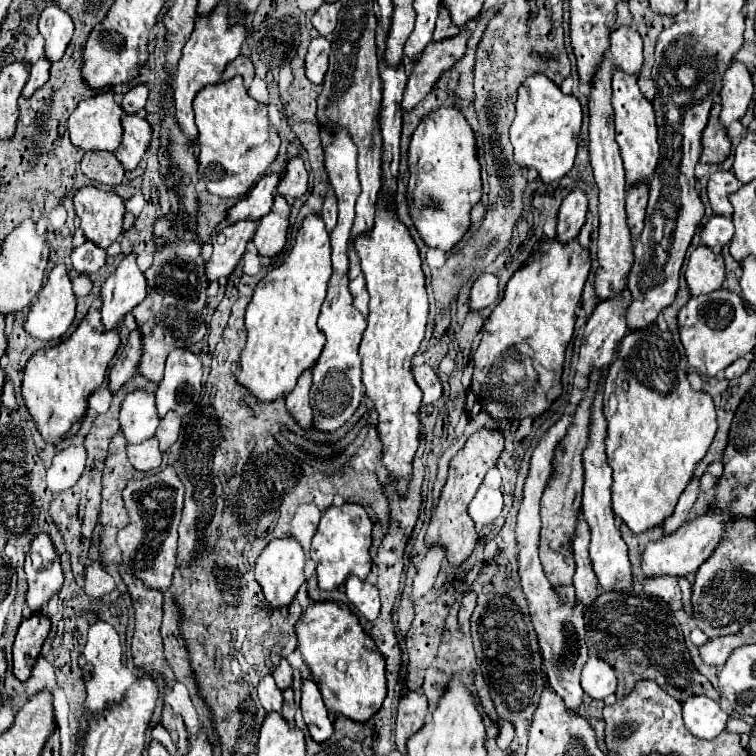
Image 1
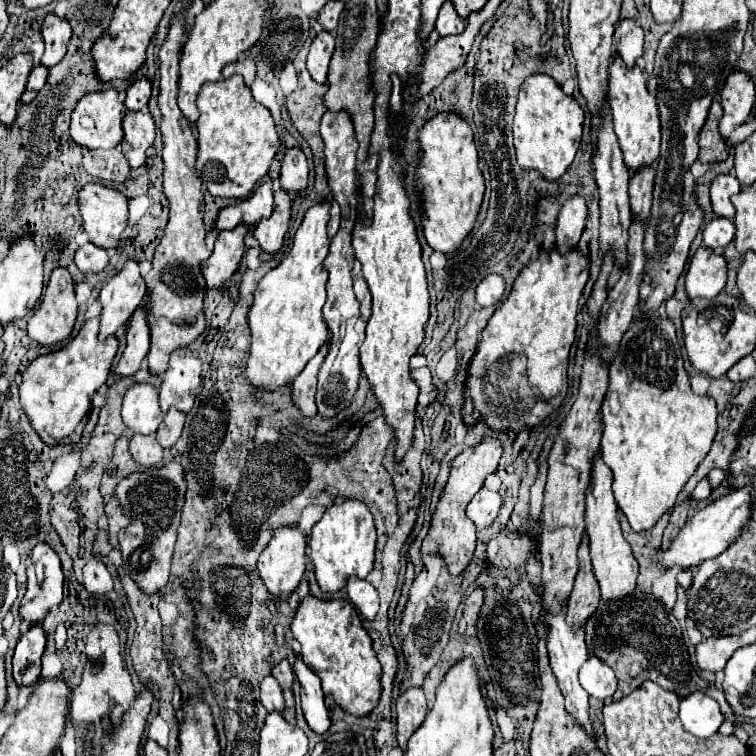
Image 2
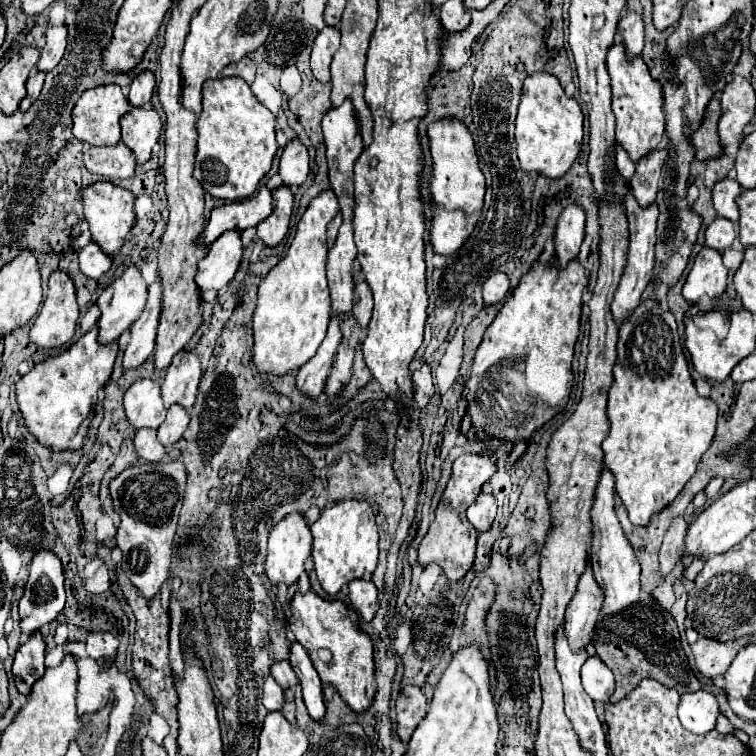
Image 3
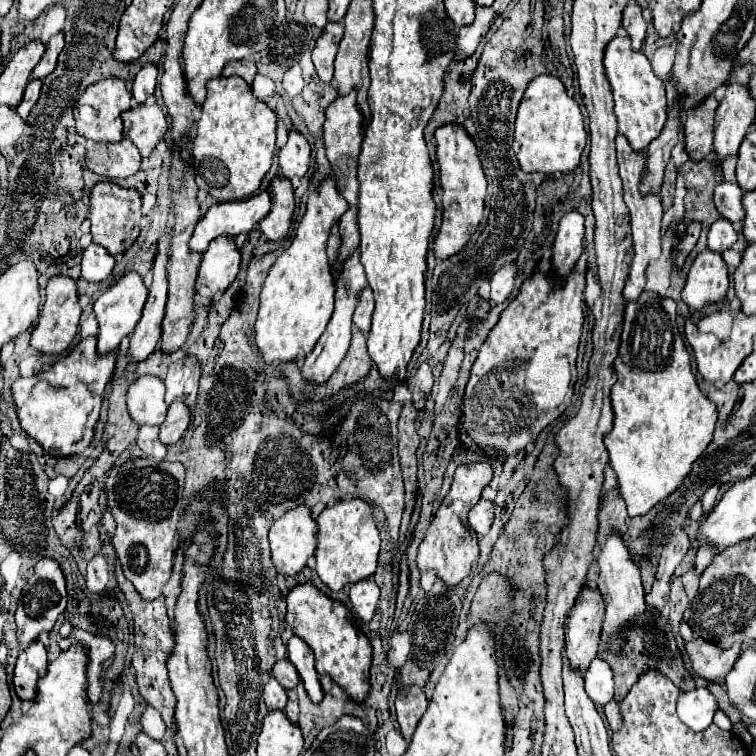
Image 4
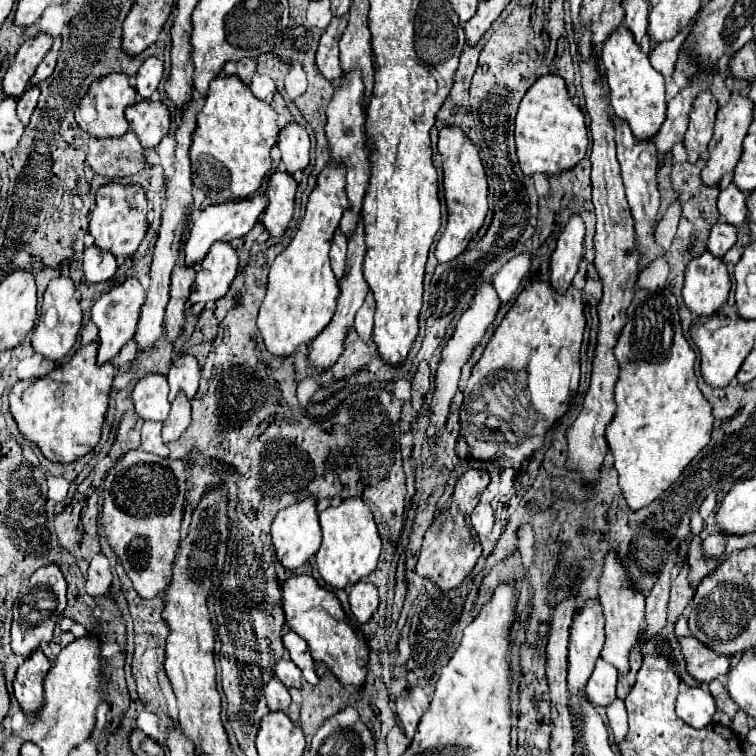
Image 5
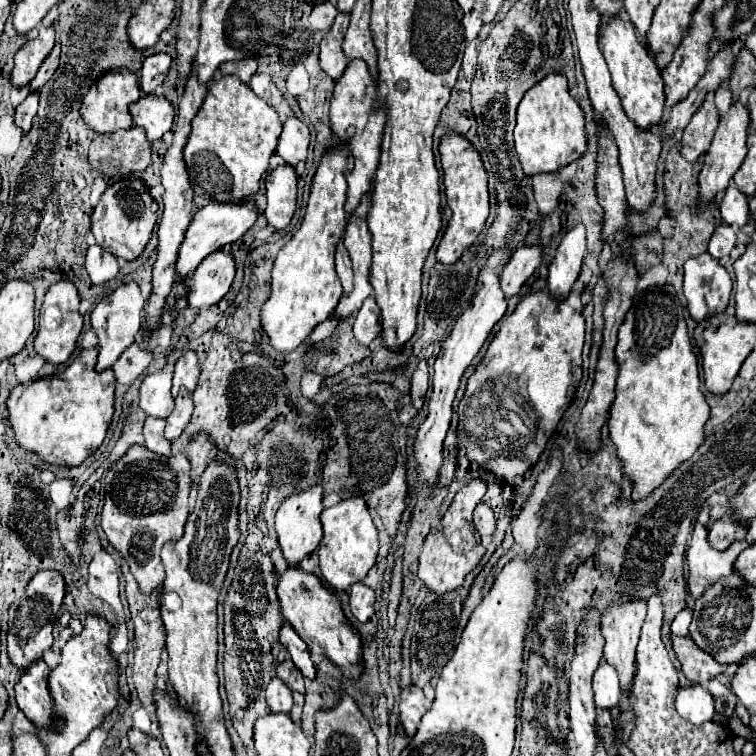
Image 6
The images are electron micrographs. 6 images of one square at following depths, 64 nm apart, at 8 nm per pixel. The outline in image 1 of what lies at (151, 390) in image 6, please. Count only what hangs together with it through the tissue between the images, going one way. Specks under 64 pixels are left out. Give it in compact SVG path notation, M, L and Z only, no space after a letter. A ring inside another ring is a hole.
M132 390L126 394L120 408L120 426L128 444L140 444L154 436L160 424L160 416L156 412L154 392L148 390Z

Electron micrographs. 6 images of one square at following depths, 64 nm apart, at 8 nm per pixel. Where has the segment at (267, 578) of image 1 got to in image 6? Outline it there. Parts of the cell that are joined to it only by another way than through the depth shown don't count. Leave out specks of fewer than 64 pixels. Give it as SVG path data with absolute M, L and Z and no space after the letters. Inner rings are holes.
M314 484L308 490L302 490L298 494L288 496L282 502L280 510L276 512L276 526L274 528L278 534L278 544L288 560L288 564L298 564L304 556L312 554L322 540L322 524L320 524L320 512L324 510L322 494L324 494L324 488L320 484Z

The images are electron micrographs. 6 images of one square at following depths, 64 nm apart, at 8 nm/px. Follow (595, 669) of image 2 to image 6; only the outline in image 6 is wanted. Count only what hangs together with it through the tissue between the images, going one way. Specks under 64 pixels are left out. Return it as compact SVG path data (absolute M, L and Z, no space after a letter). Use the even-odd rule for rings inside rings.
M600 662L592 680L596 708L614 708L620 700L620 684L616 670L608 662Z

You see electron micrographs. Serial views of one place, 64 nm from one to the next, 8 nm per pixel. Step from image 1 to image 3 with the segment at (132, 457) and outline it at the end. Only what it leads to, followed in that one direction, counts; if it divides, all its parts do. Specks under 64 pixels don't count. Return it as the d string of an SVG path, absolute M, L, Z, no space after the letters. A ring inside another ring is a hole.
M152 428L136 430L136 434L134 434L134 448L148 462L160 462L164 452L166 452L164 446L156 438L156 430L152 430Z

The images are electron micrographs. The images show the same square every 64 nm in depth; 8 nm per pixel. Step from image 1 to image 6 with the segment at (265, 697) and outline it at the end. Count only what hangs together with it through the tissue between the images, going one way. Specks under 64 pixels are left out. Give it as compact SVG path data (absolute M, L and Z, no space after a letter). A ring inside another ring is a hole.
M272 678L266 686L266 700L272 712L290 712L292 708L292 690L280 680Z

